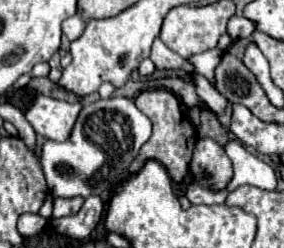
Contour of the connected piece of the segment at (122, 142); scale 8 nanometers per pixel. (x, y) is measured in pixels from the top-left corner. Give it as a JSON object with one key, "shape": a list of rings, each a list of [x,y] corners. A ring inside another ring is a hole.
{"shape":[[[110,97],[100,99],[96,103],[90,103],[82,107],[74,129],[66,141],[46,141],[40,151],[40,165],[50,189],[52,197],[88,197],[88,195],[100,195],[102,191],[110,191],[116,183],[124,181],[130,163],[138,155],[138,149],[148,141],[152,133],[150,119],[134,105],[132,99],[126,97]]]}

